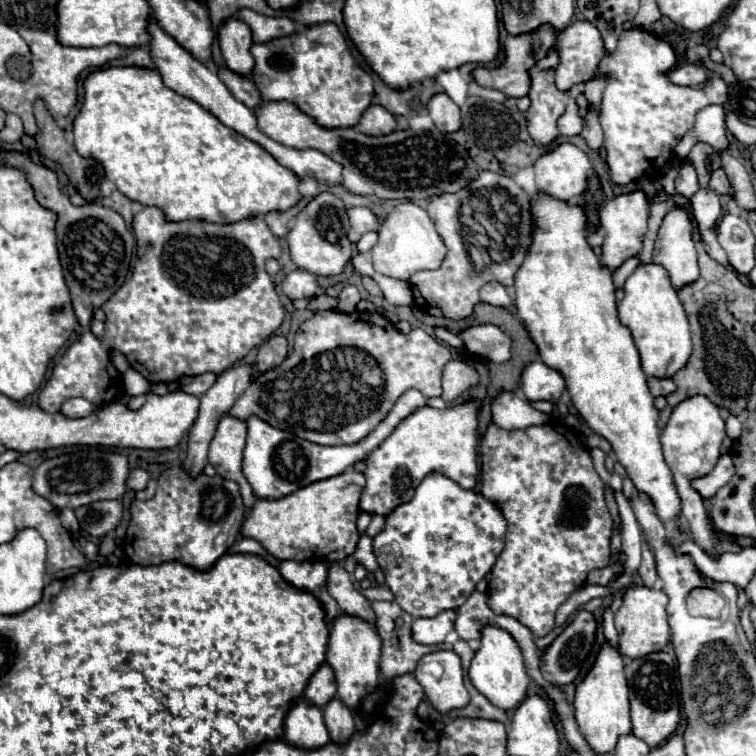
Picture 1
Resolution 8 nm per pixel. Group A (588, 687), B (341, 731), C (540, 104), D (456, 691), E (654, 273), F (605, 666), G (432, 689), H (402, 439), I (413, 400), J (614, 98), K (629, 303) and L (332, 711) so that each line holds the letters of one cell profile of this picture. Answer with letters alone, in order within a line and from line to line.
A F
B L
C
D G
E K
H
I
J

